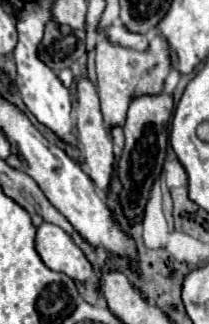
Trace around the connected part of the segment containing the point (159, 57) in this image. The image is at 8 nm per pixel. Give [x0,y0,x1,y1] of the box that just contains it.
[95,35,170,127]

